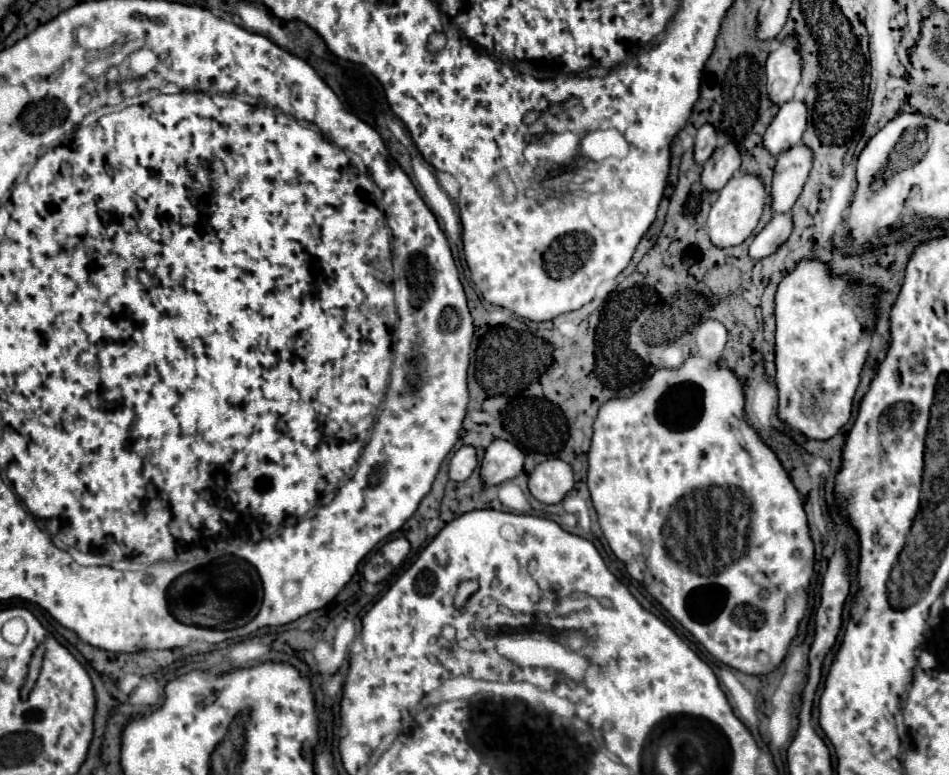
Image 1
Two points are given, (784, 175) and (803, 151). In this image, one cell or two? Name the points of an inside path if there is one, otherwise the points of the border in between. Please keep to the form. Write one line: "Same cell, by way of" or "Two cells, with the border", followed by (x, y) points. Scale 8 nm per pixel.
Same cell, by way of (803, 170)

